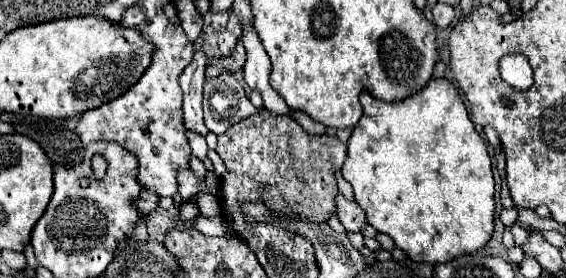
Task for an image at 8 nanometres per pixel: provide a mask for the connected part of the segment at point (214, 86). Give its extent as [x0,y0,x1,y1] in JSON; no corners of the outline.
[203,72,257,134]

